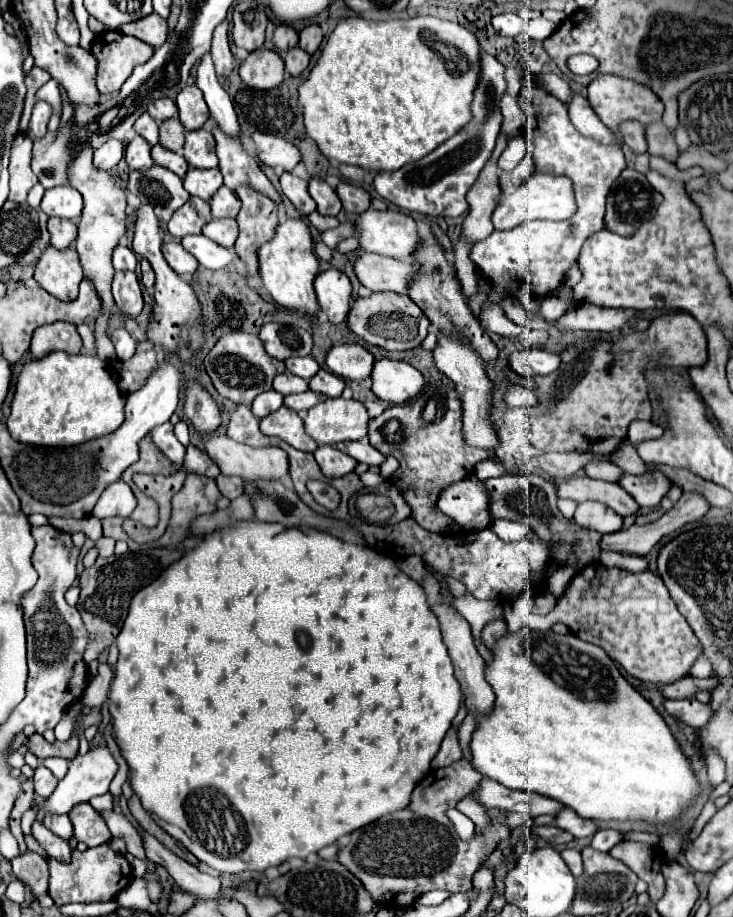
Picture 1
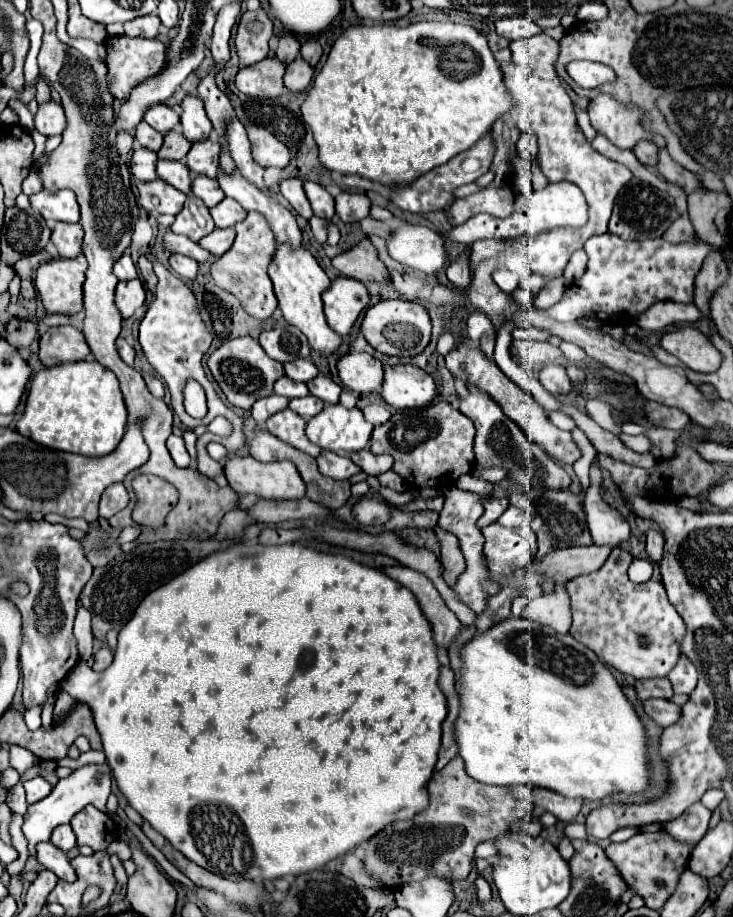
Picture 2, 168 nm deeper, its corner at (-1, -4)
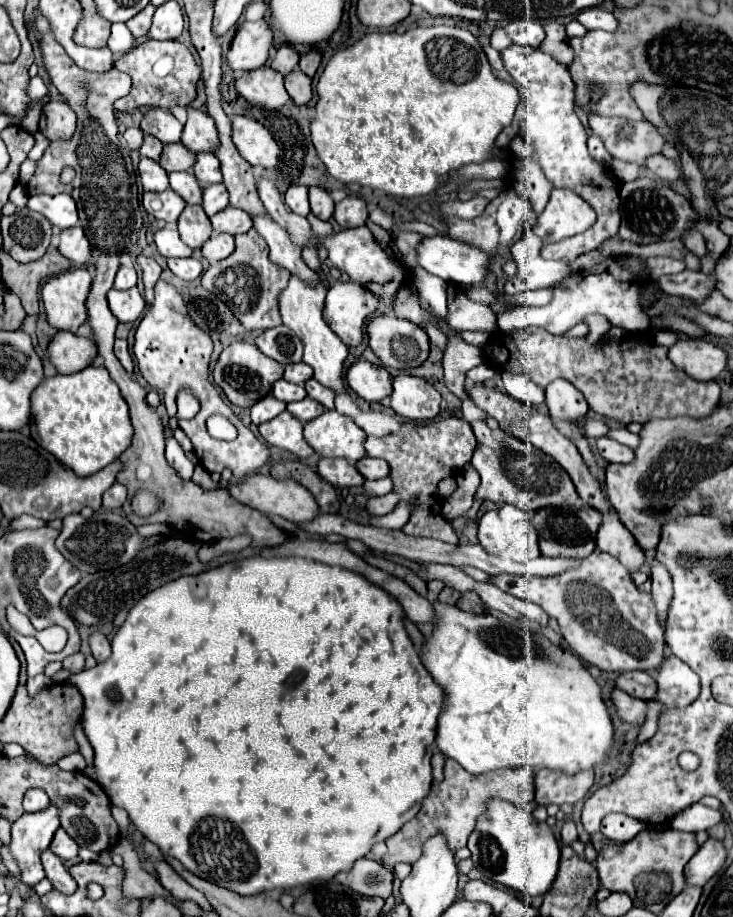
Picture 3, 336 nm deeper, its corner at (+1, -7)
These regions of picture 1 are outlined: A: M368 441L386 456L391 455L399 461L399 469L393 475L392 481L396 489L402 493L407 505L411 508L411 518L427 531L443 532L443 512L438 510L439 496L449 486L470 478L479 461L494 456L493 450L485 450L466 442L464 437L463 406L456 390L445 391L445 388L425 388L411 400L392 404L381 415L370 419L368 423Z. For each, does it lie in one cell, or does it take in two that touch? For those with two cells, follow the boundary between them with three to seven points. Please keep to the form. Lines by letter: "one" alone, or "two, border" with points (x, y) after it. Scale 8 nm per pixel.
A: one

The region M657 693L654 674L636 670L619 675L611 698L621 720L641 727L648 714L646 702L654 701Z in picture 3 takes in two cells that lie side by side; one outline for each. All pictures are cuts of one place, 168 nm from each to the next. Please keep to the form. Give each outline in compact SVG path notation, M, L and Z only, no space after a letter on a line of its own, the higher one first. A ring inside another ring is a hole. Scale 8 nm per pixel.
M639 670L619 675L616 679L616 688L645 702L654 701L658 693L654 674Z
M619 688L612 691L611 698L621 720L639 727L646 722L648 704L646 704L645 700L630 696L630 694L626 694Z

